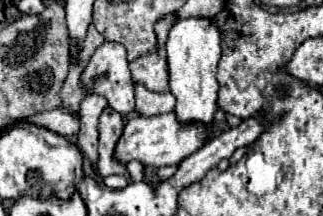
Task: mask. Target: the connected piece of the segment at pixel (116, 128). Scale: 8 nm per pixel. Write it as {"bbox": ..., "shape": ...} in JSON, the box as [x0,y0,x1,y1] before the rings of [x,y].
{"bbox":[99,106,127,176],"shape":[[[107,106],[99,116],[99,174],[101,176],[127,174],[127,168],[115,162],[115,142],[123,132],[123,124],[125,124],[123,116],[115,112],[111,106]]]}

